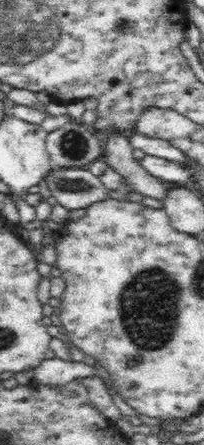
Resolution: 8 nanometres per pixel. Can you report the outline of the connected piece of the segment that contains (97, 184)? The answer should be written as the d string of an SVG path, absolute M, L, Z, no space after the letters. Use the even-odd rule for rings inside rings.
M56 167L44 180L61 206L68 210L87 208L91 204L113 198L99 177L85 167Z

